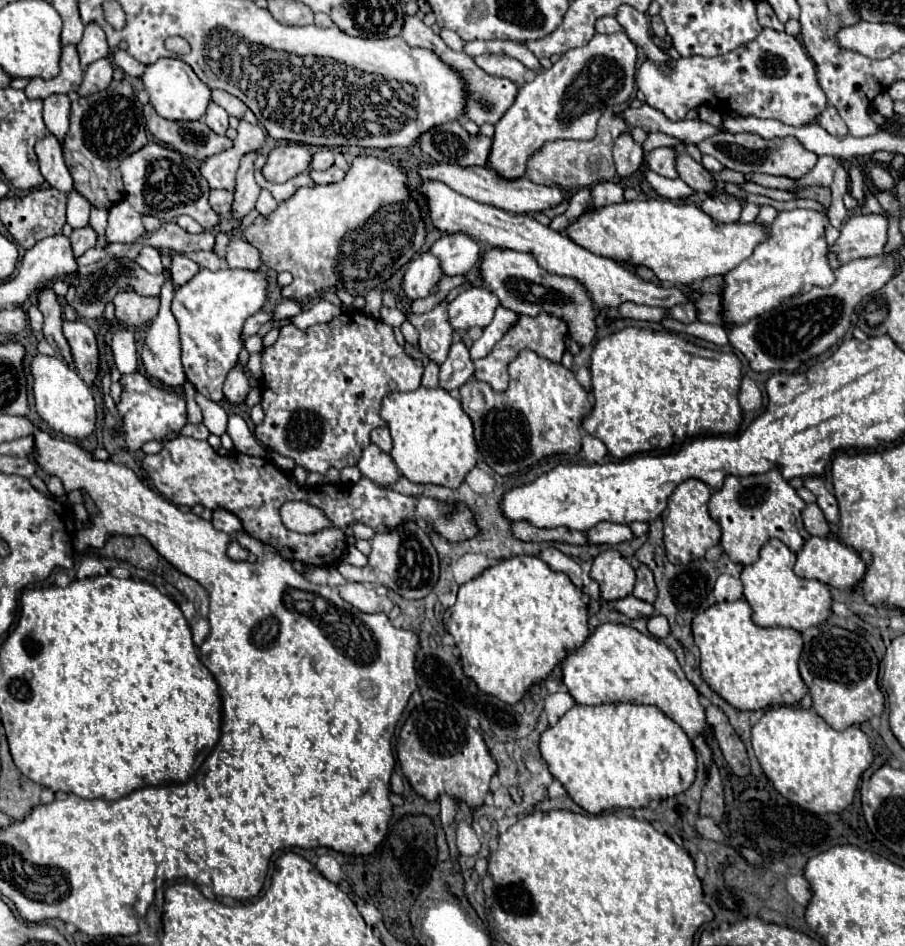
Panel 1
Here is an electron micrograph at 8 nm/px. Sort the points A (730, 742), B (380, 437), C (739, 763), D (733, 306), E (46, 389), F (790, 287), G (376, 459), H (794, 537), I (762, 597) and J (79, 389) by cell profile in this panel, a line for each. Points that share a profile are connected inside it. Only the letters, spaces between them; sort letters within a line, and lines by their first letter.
A C
B
D F
E J
G
H
I

